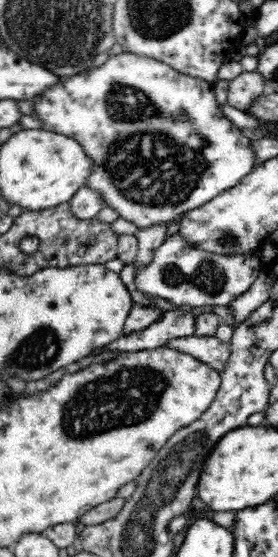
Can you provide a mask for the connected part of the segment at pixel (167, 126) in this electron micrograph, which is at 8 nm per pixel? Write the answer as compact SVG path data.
M123 52L118 55L111 55L108 60L101 66L94 68L87 68L79 74L73 74L71 77L63 77L63 82L57 86L51 86L49 90L45 90L39 96L33 96L35 104L35 111L31 115L43 122L41 128L65 136L75 137L85 153L93 159L93 166L91 166L91 176L87 178L85 185L91 187L95 191L101 193L101 197L105 199L105 206L110 206L119 213L119 218L131 220L137 225L137 228L147 228L151 225L159 225L177 218L180 214L184 214L193 208L199 208L203 204L207 204L209 200L213 200L215 196L219 196L221 192L226 191L227 188L237 186L243 176L247 176L249 172L253 172L257 164L257 157L255 157L255 149L253 149L252 140L243 134L243 131L229 120L222 109L219 107L219 101L215 97L213 91L214 83L207 82L203 79L192 77L186 74L177 72L172 66L145 56Z

